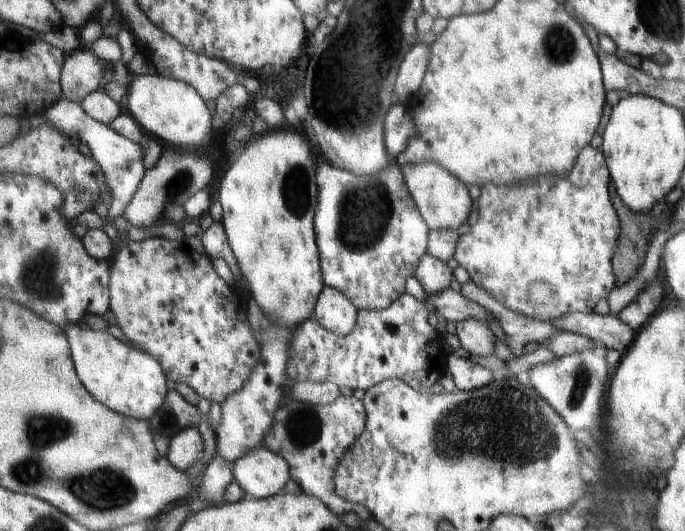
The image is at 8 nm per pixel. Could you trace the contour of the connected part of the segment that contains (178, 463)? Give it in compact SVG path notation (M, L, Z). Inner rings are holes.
M198 428L182 429L176 437L169 440L168 461L178 470L186 471L200 462L203 456L204 443Z

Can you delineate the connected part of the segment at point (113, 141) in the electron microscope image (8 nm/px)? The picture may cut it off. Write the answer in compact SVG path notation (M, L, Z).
M64 97L59 103L48 109L43 117L38 119L50 122L68 137L76 136L85 145L86 150L99 162L105 172L107 182L113 191L113 202L110 214L117 220L121 218L126 205L134 196L136 188L145 176L145 163L142 162L144 143L135 143L119 134L110 126L92 118L86 112L83 104Z

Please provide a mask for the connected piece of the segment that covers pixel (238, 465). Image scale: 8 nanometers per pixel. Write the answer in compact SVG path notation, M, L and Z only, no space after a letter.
M263 445L250 449L232 463L233 477L246 494L256 499L275 496L290 478L289 463Z

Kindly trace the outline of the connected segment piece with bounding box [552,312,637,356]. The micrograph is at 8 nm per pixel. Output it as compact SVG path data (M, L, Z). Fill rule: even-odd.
M570 313L553 321L552 324L560 331L576 333L596 344L609 346L612 350L618 350L624 356L633 340L636 331L630 328L628 323L622 322L612 315L599 315L598 313L582 314Z

